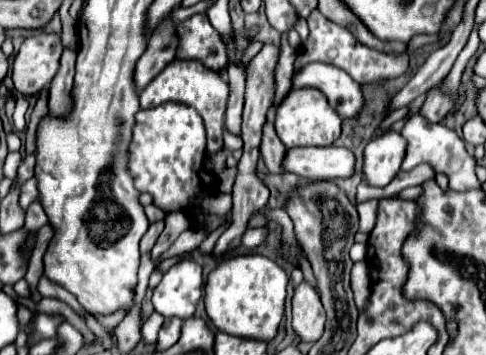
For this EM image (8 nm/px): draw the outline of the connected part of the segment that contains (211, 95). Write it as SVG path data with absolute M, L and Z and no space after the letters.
M174 61L142 91L140 109L152 109L152 107L158 107L168 101L194 107L198 111L198 115L204 119L204 127L206 127L206 135L208 135L208 153L218 153L224 149L222 133L224 133L226 99L228 99L228 83L226 83L224 73L210 71L198 61Z

